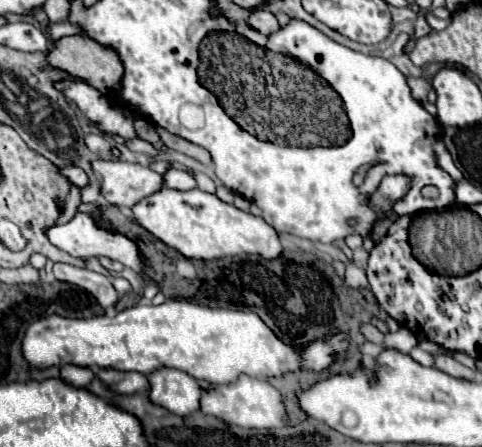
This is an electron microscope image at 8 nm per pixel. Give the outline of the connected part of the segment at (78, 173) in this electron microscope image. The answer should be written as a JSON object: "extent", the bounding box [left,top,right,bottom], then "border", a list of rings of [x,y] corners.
{"extent":[61,166,89,188],"border":[[[73,166],[73,168],[61,168],[61,174],[63,174],[65,178],[69,178],[73,184],[77,184],[79,188],[89,186],[87,174],[85,174],[81,168],[77,168],[77,166]]]}

